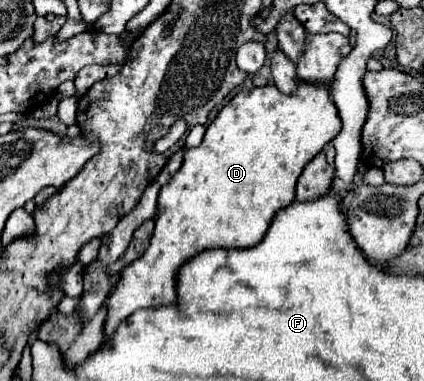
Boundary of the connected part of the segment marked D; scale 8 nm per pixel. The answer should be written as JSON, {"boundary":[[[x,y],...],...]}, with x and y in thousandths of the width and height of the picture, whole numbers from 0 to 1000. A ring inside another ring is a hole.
{"boundary":[[[708,210],[703,236],[689,252],[665,247],[651,226],[566,236],[486,336],[476,378],[439,399],[429,441],[406,462],[401,483],[377,499],[368,551],[373,577],[354,646],[283,714],[250,793],[255,824],[245,845],[245,898],[259,892],[278,850],[325,808],[420,798],[420,709],[462,667],[505,651],[594,651],[618,635],[651,556],[693,525],[698,467],[712,441],[802,346],[802,331],[774,231],[750,231]]]}

